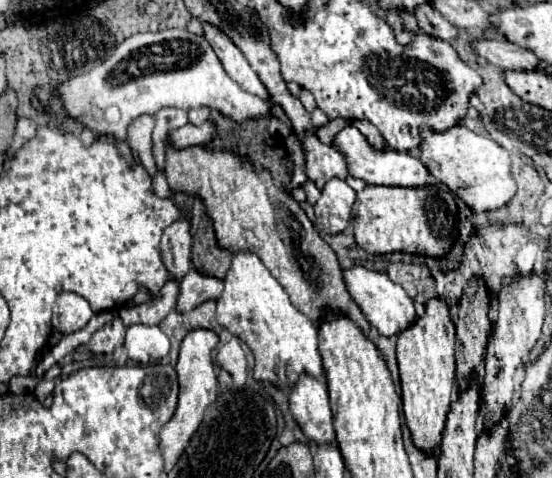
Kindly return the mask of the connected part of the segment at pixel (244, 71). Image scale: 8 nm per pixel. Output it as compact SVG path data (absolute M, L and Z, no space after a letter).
M205 24L203 28L205 28L207 42L215 50L215 54L221 60L221 64L223 64L225 72L229 74L229 78L235 80L249 94L255 94L259 98L269 98L267 88L259 80L259 76L255 74L255 70L249 66L249 62L245 60L245 56L241 54L241 50L219 28L215 28L211 24Z

